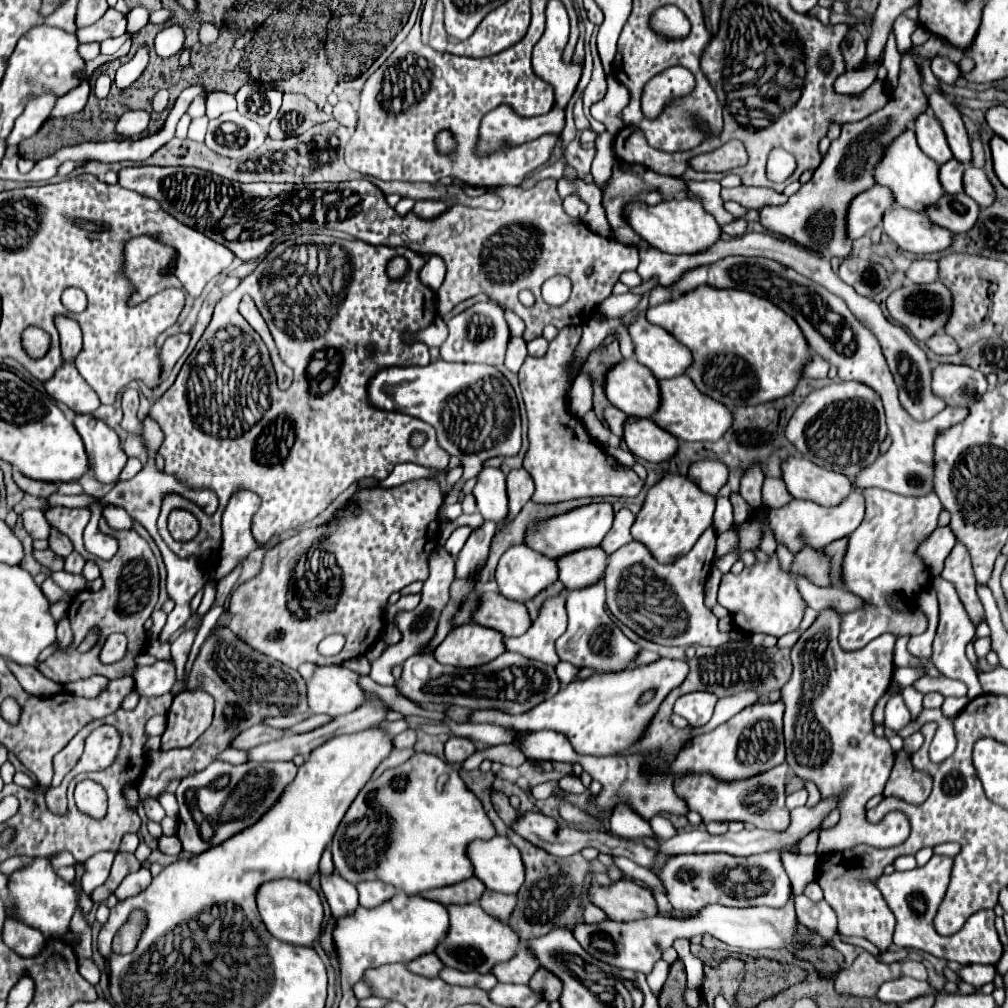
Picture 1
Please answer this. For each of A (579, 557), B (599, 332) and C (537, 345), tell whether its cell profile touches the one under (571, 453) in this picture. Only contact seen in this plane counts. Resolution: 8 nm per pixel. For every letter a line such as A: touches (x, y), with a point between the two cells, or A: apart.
A: apart
B: touches (572, 354)
C: touches (540, 356)

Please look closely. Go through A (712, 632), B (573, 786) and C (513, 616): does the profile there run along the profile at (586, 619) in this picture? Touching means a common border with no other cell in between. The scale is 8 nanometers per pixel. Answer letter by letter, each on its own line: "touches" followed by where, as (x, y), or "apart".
A: touches (604, 597)
B: apart
C: apart

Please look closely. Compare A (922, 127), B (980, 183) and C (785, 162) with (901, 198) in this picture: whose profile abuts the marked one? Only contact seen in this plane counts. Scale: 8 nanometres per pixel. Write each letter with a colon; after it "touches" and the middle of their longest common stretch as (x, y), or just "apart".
A: touches (921, 149)
B: apart
C: apart

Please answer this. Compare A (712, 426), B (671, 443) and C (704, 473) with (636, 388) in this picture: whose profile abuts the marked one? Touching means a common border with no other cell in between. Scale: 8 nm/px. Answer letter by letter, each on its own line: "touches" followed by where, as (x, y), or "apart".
A: touches (659, 398)
B: touches (638, 416)
C: apart

